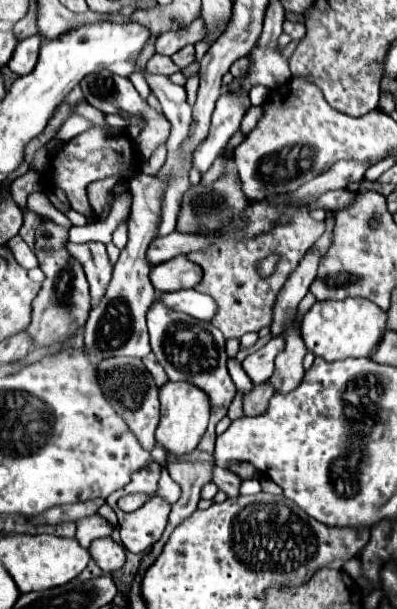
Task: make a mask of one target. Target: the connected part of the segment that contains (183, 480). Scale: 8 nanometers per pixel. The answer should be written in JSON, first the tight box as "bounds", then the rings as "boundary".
{"bounds":[138,463,212,575],"boundary":[[[170,463],[168,465],[170,477],[180,485],[182,495],[180,499],[172,505],[170,511],[170,523],[166,525],[162,537],[158,543],[152,545],[152,549],[144,555],[144,559],[140,561],[140,569],[138,575],[144,575],[144,571],[152,565],[152,561],[158,557],[158,553],[162,551],[162,545],[168,541],[170,533],[174,531],[174,527],[178,527],[186,517],[190,517],[196,511],[196,505],[200,501],[200,489],[210,481],[212,477],[212,465],[210,463]]]}

